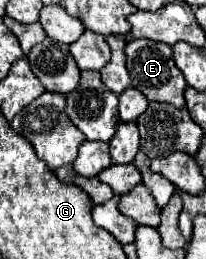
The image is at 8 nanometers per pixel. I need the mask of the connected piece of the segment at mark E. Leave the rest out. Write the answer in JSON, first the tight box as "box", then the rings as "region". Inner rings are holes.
{"box":[125,38,187,108],"region":[[[133,38],[125,46],[125,54],[127,54],[127,70],[131,74],[133,88],[137,88],[151,102],[169,102],[177,108],[185,106],[183,92],[187,88],[187,82],[173,62],[171,46],[163,42],[151,42],[145,38]]]}

